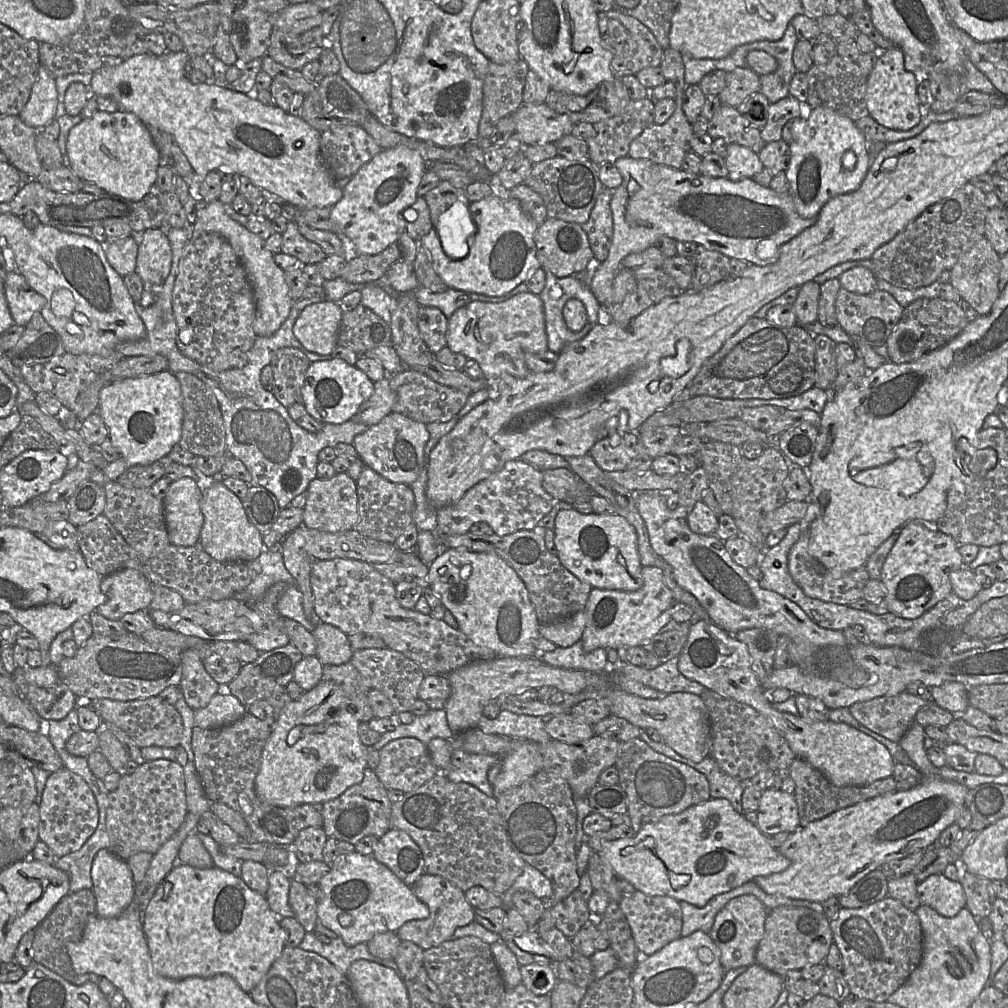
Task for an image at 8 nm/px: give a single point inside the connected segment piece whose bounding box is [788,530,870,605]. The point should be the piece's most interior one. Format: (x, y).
(816, 581)

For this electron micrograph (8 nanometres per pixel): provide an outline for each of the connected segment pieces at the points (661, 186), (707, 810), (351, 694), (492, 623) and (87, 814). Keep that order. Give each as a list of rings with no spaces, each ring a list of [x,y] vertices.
[[[629,156],[618,158],[613,164],[622,176],[622,183],[612,191],[610,208],[613,216],[613,237],[607,258],[598,263],[588,281],[588,287],[604,308],[612,305],[612,286],[622,260],[631,253],[641,252],[653,246],[660,237],[677,241],[695,242],[709,251],[720,252],[729,258],[747,262],[749,265],[767,266],[780,255],[783,244],[813,226],[817,217],[803,218],[795,210],[790,193],[778,193],[763,187],[753,179],[732,181],[728,178],[710,178],[687,173],[648,159]]]
[[[710,798],[705,802],[690,806],[680,813],[669,814],[661,817],[656,822],[644,825],[641,830],[639,830],[635,836],[631,838],[620,838],[617,840],[606,841],[601,852],[597,853],[599,853],[611,865],[618,878],[628,881],[636,890],[642,891],[649,896],[670,896],[678,901],[686,901],[697,907],[703,907],[713,897],[721,893],[728,892],[749,881],[753,881],[757,877],[768,876],[773,873],[784,871],[790,866],[790,860],[783,856],[778,849],[770,844],[768,837],[769,836],[760,831],[757,825],[748,821],[743,814],[738,813],[729,800],[725,798]]]
[[[351,661],[341,665],[323,665],[322,680],[333,681],[343,689],[360,722],[368,723],[374,718],[368,702],[369,688],[364,684],[360,673]]]
[[[446,548],[428,569],[429,587],[475,644],[493,650],[497,657],[540,657],[535,647],[540,622],[527,588],[499,555]]]
[[[65,768],[49,775],[39,810],[39,840],[44,842],[57,858],[79,850],[98,825],[99,810],[93,792],[82,777]]]

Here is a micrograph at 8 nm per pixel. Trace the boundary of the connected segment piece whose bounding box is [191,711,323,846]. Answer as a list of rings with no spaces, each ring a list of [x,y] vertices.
[[[247,711],[237,721],[219,728],[203,729],[195,725],[191,746],[197,773],[210,802],[225,804],[240,813],[250,828],[254,842],[290,846],[301,830],[322,828],[323,804],[284,808],[266,804],[258,798],[255,778],[271,731],[271,726]]]

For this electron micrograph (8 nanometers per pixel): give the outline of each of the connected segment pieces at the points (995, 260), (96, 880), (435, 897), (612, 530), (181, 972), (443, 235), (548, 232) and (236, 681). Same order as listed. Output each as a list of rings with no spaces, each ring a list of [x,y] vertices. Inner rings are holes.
[[[984,237],[978,239],[958,258],[949,270],[949,283],[961,297],[960,303],[972,309],[977,316],[990,313],[992,306],[999,297],[998,282],[1001,271],[1000,255]]]
[[[100,849],[91,867],[97,915],[118,917],[133,901],[134,881],[127,862],[109,849]]]
[[[423,873],[414,883],[412,889],[418,899],[428,906],[429,916],[425,919],[405,922],[397,930],[397,935],[402,941],[411,941],[427,950],[453,939],[453,934],[457,928],[475,921],[475,908],[468,902],[464,892],[447,879]]]
[[[572,508],[561,509],[554,524],[556,555],[561,564],[592,588],[636,591],[643,585],[642,564],[634,527],[617,514],[582,514]]]
[[[176,863],[156,887],[144,910],[142,926],[152,966],[160,976],[182,980],[227,974],[248,994],[281,956],[287,940],[287,932],[281,927],[280,918],[271,910],[266,897],[249,888],[241,877],[215,866],[199,869]]]
[[[455,202],[440,215],[435,228],[443,251],[451,259],[462,259],[469,253],[468,238],[476,231],[468,208],[469,203]]]
[[[546,218],[538,226],[534,235],[534,242],[541,268],[558,278],[573,276],[585,271],[588,262],[593,258],[586,232],[582,225],[574,222]]]
[[[291,643],[281,648],[260,652],[254,662],[243,664],[238,675],[227,686],[221,688],[221,691],[227,690],[246,708],[257,701],[267,700],[275,689],[285,687],[293,680],[295,666],[303,658],[302,653]]]

